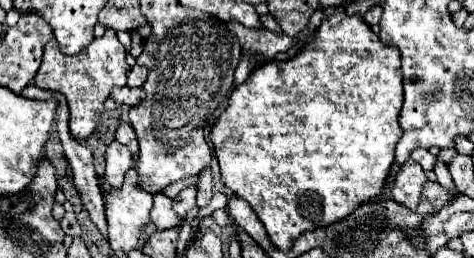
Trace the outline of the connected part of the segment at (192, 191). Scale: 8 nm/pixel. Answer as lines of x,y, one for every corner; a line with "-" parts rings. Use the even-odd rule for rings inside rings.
184,188
184,190
172,200
172,208
174,208
174,212
176,212
180,218
184,218
184,222
186,222
190,210
196,208
196,188

